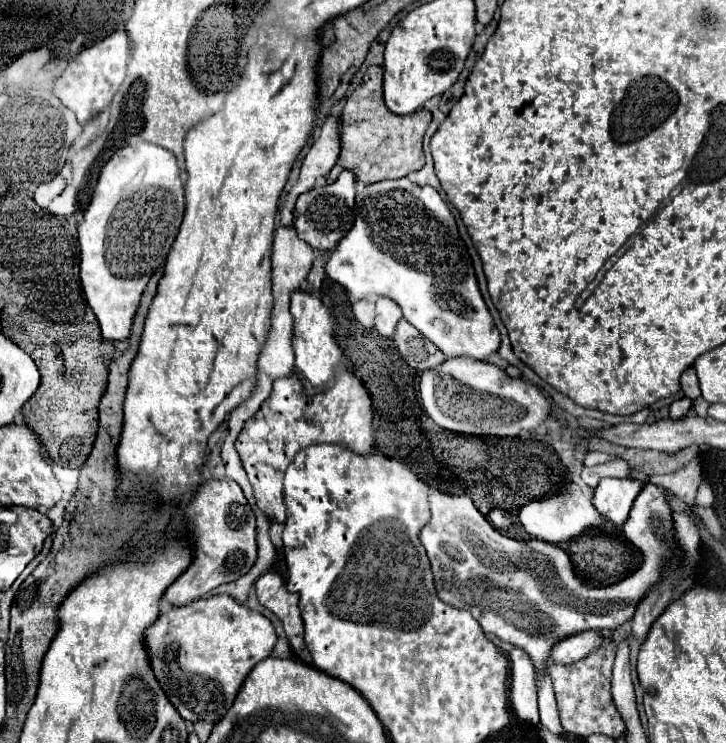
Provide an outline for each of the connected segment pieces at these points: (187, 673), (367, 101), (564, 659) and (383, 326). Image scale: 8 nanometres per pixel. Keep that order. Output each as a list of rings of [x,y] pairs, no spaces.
[[[214,595],[198,599],[184,607],[174,607],[166,613],[160,613],[158,619],[144,631],[144,647],[148,653],[150,667],[166,693],[168,701],[186,721],[208,721],[218,723],[226,711],[232,707],[240,685],[256,663],[266,659],[276,645],[276,633],[272,623],[258,611],[248,609],[246,605],[236,603],[228,595]]]
[[[368,67],[362,85],[346,97],[340,111],[340,155],[332,171],[328,173],[328,183],[336,181],[340,171],[348,169],[364,185],[378,183],[384,179],[400,179],[424,167],[422,139],[432,121],[428,109],[420,109],[412,115],[392,115],[384,107],[382,97],[382,67]]]
[[[584,631],[582,635],[572,635],[572,639],[562,639],[552,649],[552,659],[562,665],[572,665],[600,647],[602,647],[600,631]]]
[[[378,297],[378,301],[376,301],[376,329],[380,335],[392,337],[400,317],[402,317],[402,311],[392,299]]]

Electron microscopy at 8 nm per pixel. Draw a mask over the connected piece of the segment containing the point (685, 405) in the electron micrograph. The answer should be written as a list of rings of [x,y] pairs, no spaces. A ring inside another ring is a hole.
[[[688,397],[674,401],[674,403],[670,405],[670,415],[672,415],[672,419],[680,419],[680,415],[686,415],[686,413],[690,411],[690,407],[692,407],[692,401],[690,401]]]

